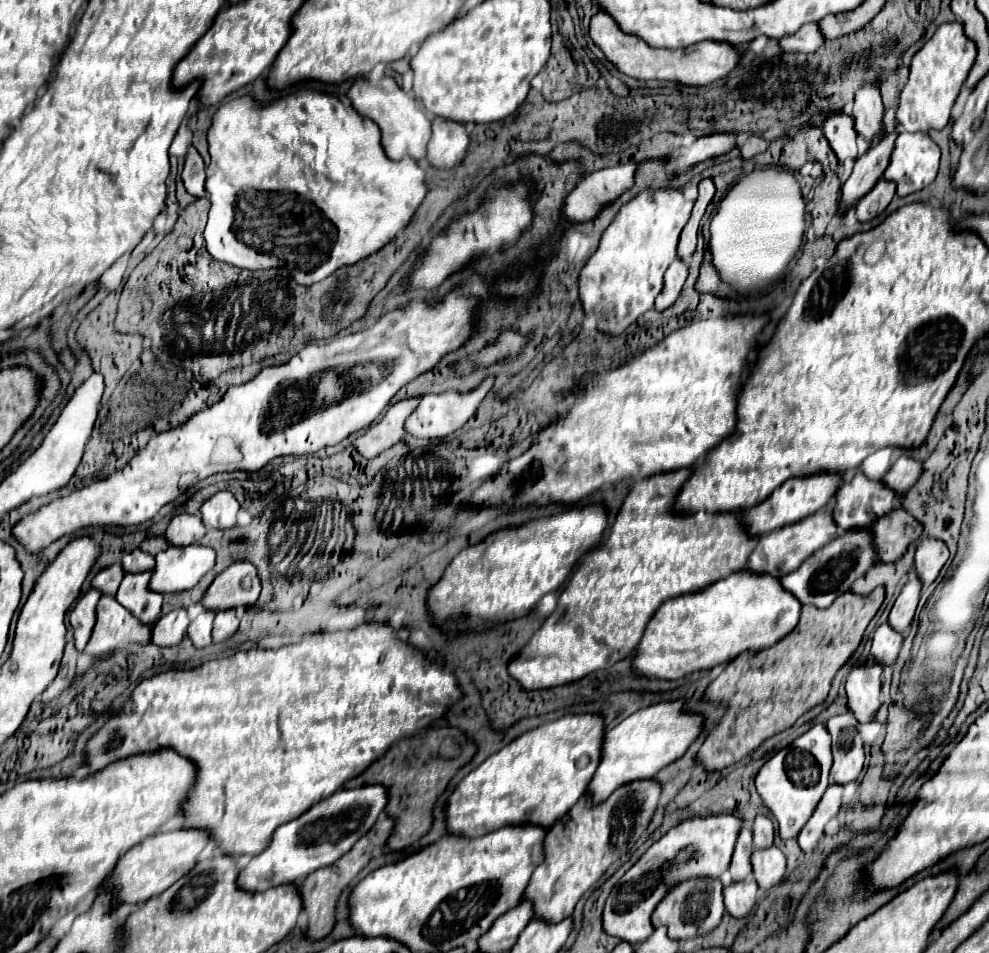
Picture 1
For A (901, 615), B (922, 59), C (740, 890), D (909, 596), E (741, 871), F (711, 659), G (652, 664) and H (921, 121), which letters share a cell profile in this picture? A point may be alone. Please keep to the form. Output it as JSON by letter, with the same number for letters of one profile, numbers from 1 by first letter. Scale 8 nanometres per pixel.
{"A":1,"B":2,"C":3,"D":1,"E":4,"F":5,"G":5,"H":2}

